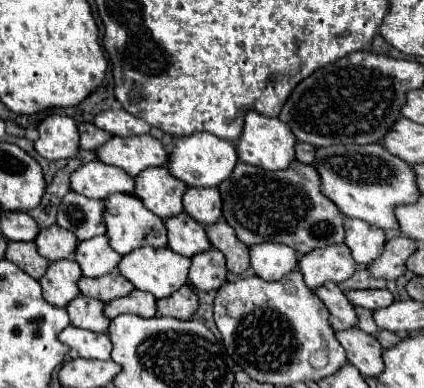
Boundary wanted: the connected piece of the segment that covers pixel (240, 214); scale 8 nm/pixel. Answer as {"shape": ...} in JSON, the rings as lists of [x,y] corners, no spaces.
{"shape":[[[296,161],[284,171],[264,171],[238,163],[232,177],[220,183],[218,189],[226,223],[248,247],[272,241],[288,245],[296,253],[308,253],[344,243],[344,215],[320,191],[320,173],[312,165]]]}

